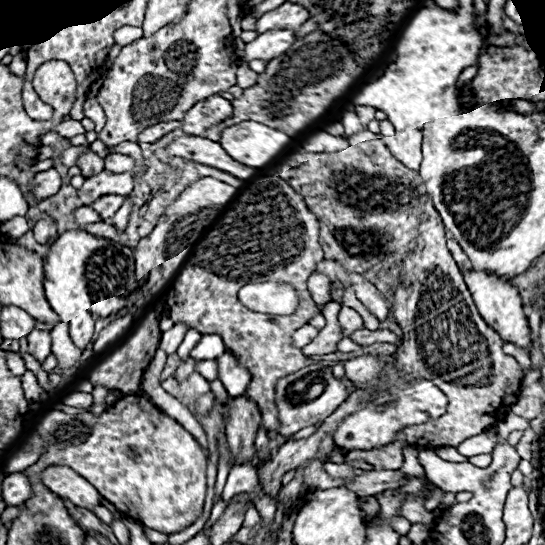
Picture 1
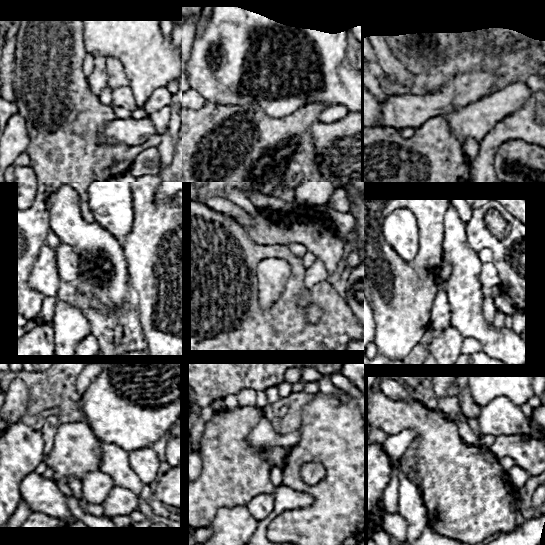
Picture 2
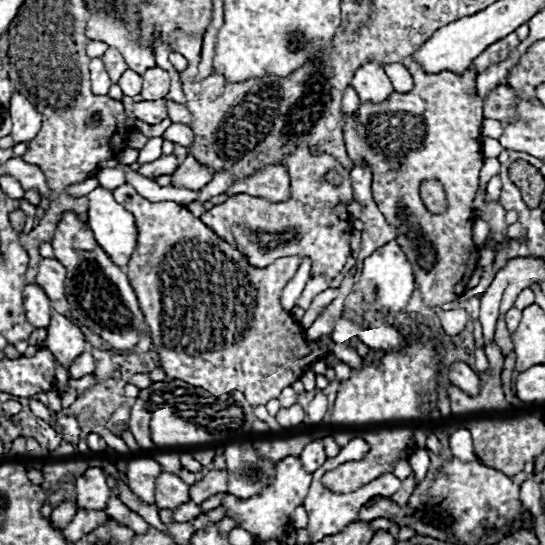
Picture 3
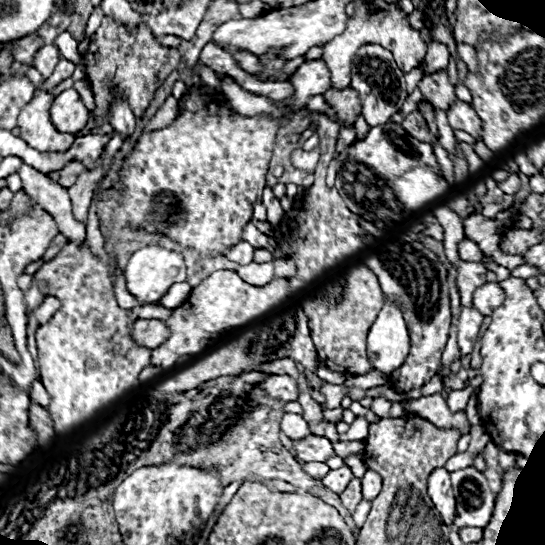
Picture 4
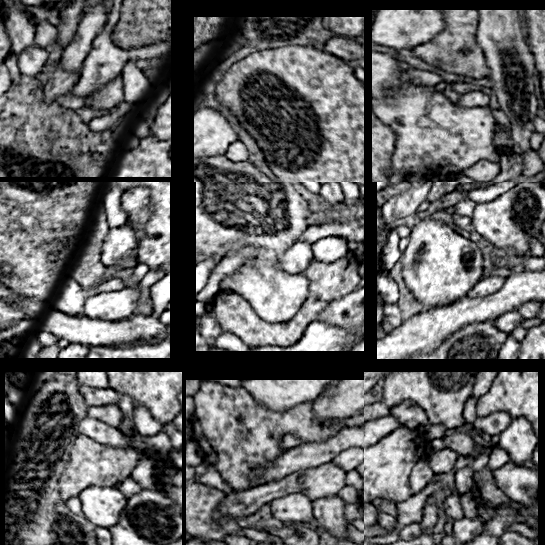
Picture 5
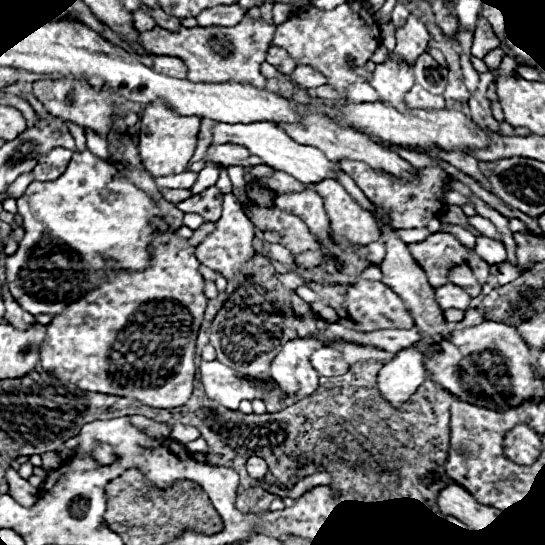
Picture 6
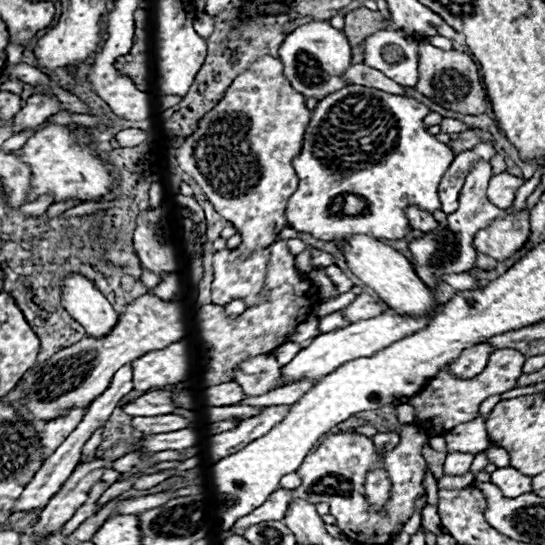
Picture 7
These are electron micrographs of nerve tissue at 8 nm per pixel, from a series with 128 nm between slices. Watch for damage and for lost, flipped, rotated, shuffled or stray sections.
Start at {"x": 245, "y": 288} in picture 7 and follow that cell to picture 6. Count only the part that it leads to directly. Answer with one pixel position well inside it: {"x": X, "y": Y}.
{"x": 226, "y": 248}

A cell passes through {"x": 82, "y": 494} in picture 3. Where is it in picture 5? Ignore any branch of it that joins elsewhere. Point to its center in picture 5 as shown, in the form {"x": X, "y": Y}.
{"x": 517, "y": 440}

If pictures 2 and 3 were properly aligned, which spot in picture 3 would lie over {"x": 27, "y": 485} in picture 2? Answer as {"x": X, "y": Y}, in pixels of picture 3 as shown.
{"x": 86, "y": 479}

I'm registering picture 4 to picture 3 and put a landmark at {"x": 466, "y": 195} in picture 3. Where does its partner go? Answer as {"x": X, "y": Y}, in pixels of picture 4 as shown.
{"x": 52, "y": 321}

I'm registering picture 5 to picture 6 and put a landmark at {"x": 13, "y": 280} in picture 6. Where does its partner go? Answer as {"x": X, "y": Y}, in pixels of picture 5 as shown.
{"x": 407, "y": 64}

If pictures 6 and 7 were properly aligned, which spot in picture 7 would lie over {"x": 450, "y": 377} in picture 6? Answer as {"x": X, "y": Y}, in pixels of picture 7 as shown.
{"x": 70, "y": 360}

